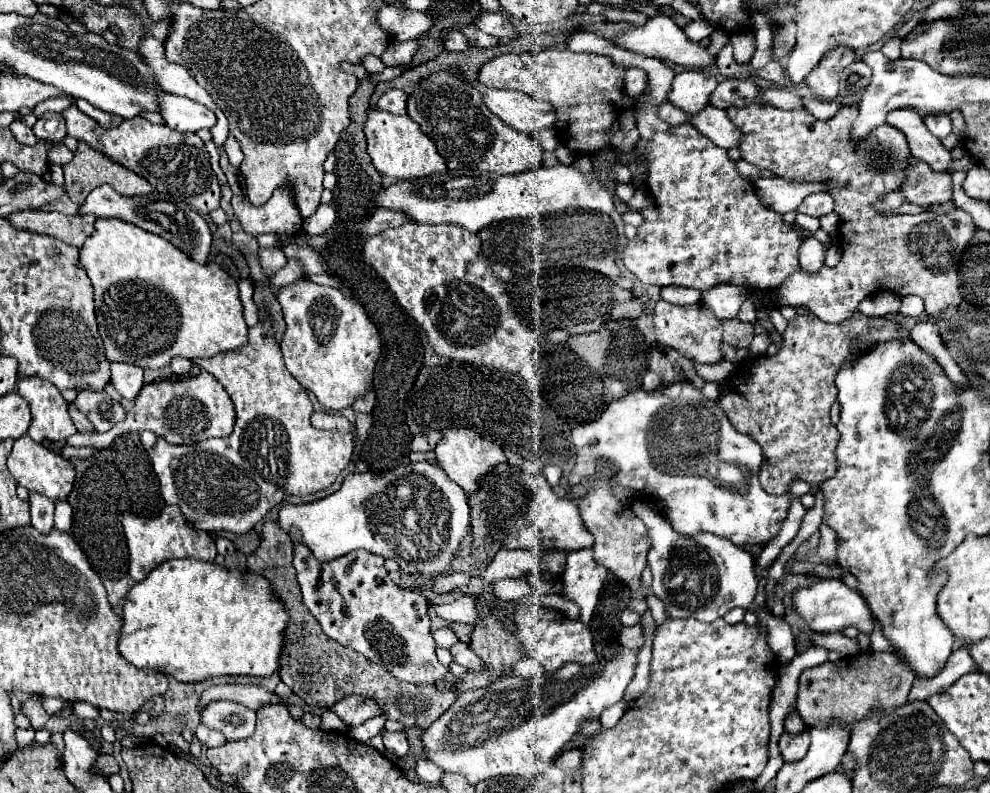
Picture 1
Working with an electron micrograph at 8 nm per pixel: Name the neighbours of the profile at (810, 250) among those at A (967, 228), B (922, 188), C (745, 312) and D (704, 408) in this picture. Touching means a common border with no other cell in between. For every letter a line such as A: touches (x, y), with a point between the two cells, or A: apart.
A: touches (812, 273)
B: apart
C: apart
D: apart

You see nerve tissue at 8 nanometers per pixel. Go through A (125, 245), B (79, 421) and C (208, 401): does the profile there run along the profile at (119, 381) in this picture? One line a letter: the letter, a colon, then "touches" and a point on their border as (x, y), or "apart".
A: touches (127, 363)
B: apart
C: touches (139, 392)

